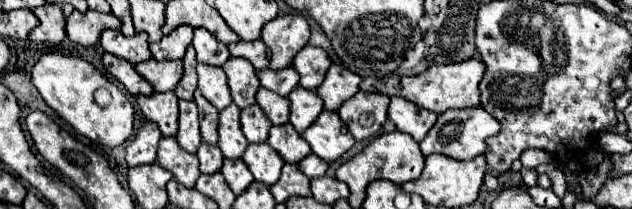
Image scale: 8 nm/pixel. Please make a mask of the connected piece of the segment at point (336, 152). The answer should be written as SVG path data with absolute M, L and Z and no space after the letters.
M324 110L316 122L304 130L302 138L312 146L312 152L326 162L338 160L354 146L354 138L350 136L346 124L330 110Z

